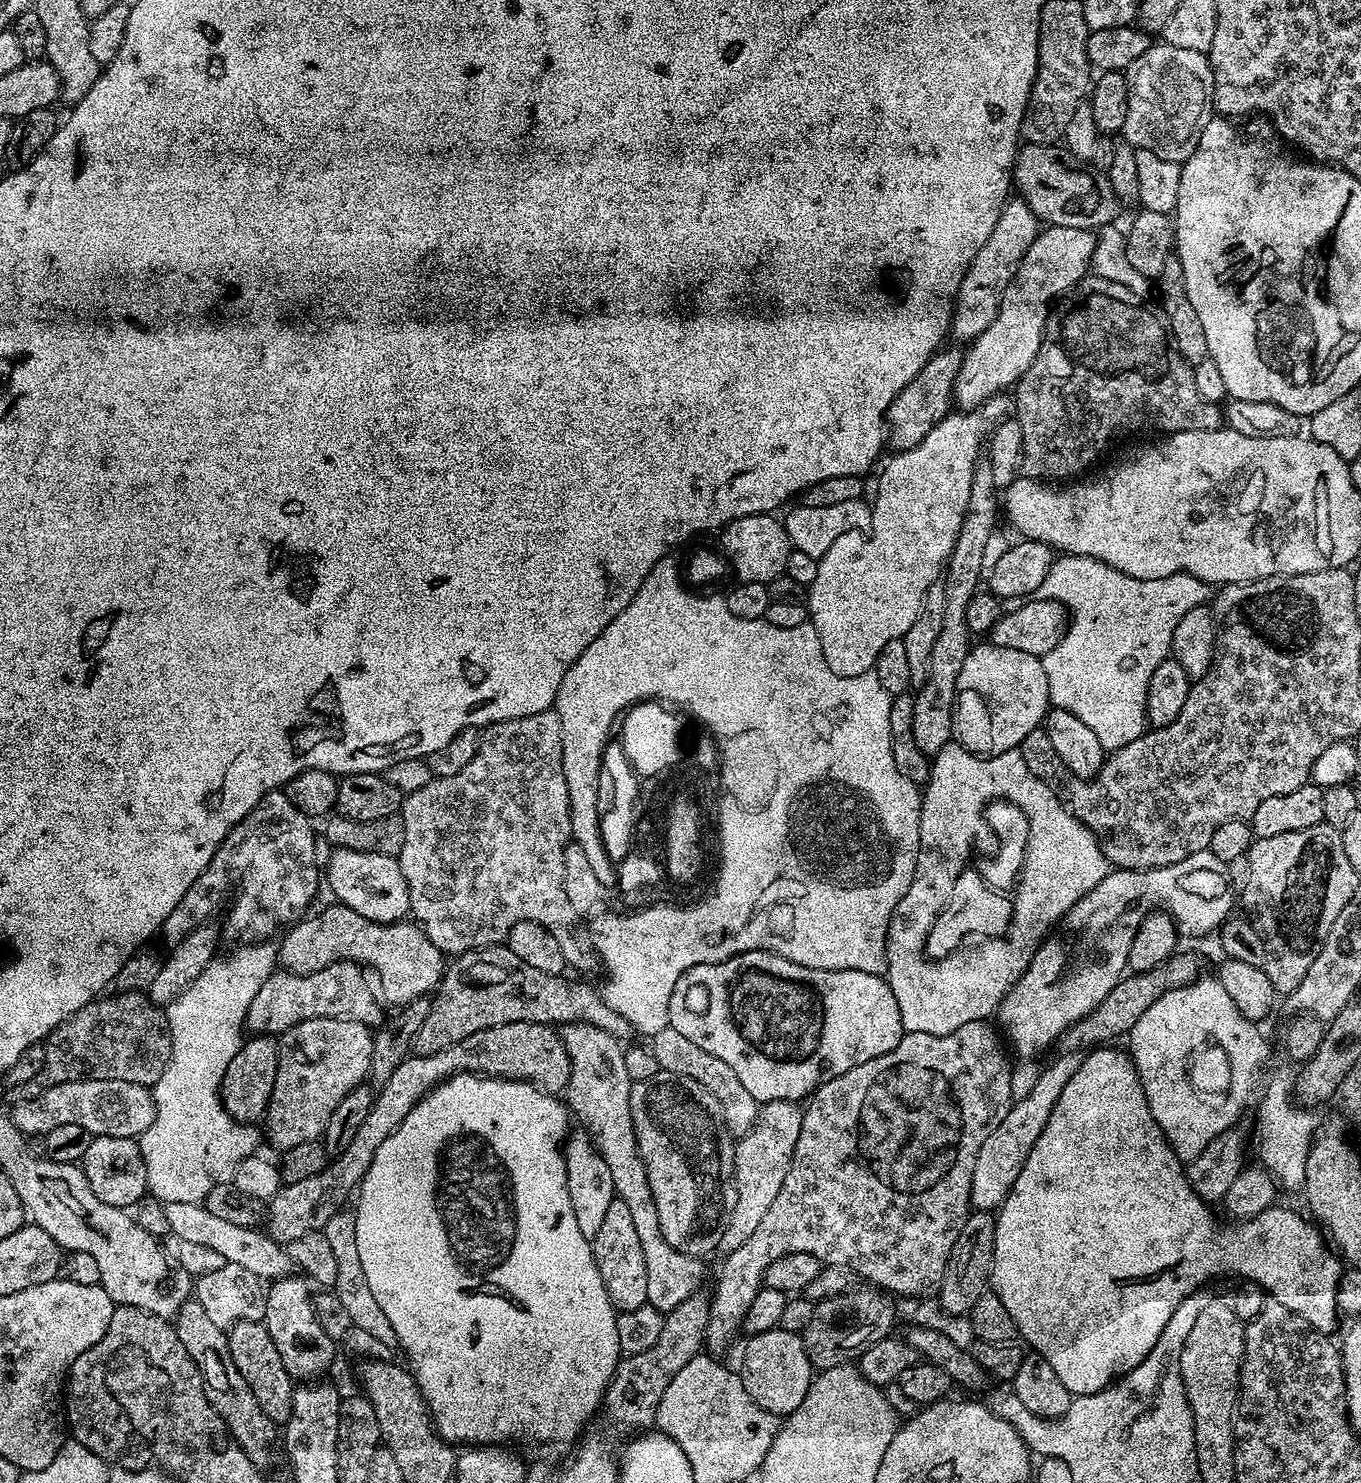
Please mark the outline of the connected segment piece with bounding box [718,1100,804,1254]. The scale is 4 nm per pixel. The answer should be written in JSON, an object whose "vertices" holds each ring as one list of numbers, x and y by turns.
{"vertices":[[769,1100,759,1109,752,1129,737,1139,740,1141,736,1144,736,1157,732,1160,732,1172,736,1175,736,1201,720,1230,718,1248,721,1253,738,1250,738,1246,742,1246,742,1242,758,1230,758,1222,762,1222,774,1198,778,1198,778,1190,782,1190,782,1182,786,1182,786,1170,790,1170,803,1117,804,1108,797,1101]]}

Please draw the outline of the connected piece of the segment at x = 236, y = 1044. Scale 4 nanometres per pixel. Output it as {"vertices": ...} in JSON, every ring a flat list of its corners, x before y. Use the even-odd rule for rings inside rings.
{"vertices":[[256,942,260,944,244,944,241,948,233,950,229,956,221,955,219,958,213,958,206,966,198,978,194,978,186,986,186,990,179,992,172,1003,167,1005,166,1015,168,1018,168,1029,172,1035,172,1053,170,1054,170,1062,166,1066,166,1070,162,1070,162,1078,158,1078,158,1082,151,1089,152,1097,154,1098,154,1106,156,1113,154,1114,154,1122,150,1122,150,1126,138,1138,140,1149,142,1150,142,1158,146,1162,146,1178,148,1179,148,1192,157,1200,164,1204,170,1202,194,1202,201,1203,208,1192,214,1189,214,1186,219,1184,231,1184,234,1174,238,1170,238,1162,242,1162,248,1156,253,1155,257,1151,256,1148,260,1144,260,1136,262,1140,262,1132,256,1124,241,1124,239,1120,235,1120,226,1111,224,1105,220,1102,220,1083,226,1074,226,1066,230,1066,230,1058,234,1058,234,1054,238,1054,242,1043,242,1037,246,1032,244,1019,250,1010,250,1002,254,1002,254,994,258,994,258,990,262,990,262,982,266,982,266,978,270,978,273,972,278,968,278,952,275,947,267,948,264,942]]}

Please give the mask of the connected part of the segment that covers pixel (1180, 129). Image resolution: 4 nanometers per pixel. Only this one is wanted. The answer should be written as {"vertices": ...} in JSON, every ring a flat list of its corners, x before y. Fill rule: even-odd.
{"vertices":[[1154,42,1144,54,1130,62,1126,75,1128,105,1123,139,1135,149,1150,150,1150,154,1158,154,1158,158,1166,158,1166,162,1183,165,1190,158,1190,154,1194,154,1202,130,1214,118,1214,74,1207,55,1198,50,1181,50,1179,46]]}

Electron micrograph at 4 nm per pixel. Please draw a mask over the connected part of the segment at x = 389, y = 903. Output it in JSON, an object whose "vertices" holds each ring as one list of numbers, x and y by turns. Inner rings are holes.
{"vertices":[[343,846,333,852,336,853,329,858,328,864,326,860,326,888,336,895,333,897,339,903,379,924,395,924,409,915,408,887,397,857]]}

